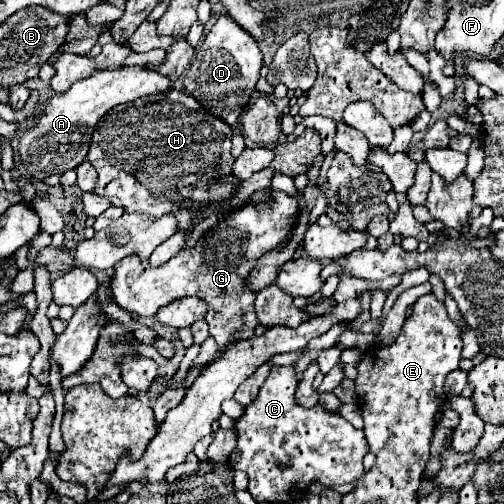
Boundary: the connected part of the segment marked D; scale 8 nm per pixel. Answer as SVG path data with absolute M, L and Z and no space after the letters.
M220 16L206 34L204 42L196 48L192 66L184 78L184 86L190 96L194 96L204 108L208 108L208 112L212 112L212 116L222 118L234 128L256 86L260 66L262 54L256 40L230 16Z

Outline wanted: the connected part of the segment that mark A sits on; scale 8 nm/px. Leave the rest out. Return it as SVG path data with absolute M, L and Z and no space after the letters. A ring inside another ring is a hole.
M122 66L118 70L100 70L78 80L68 92L56 94L48 100L44 112L38 116L34 130L28 130L20 140L20 162L28 168L28 176L44 180L50 174L64 174L86 160L92 132L98 120L114 106L138 100L142 96L168 92L172 80L156 70L144 66Z

